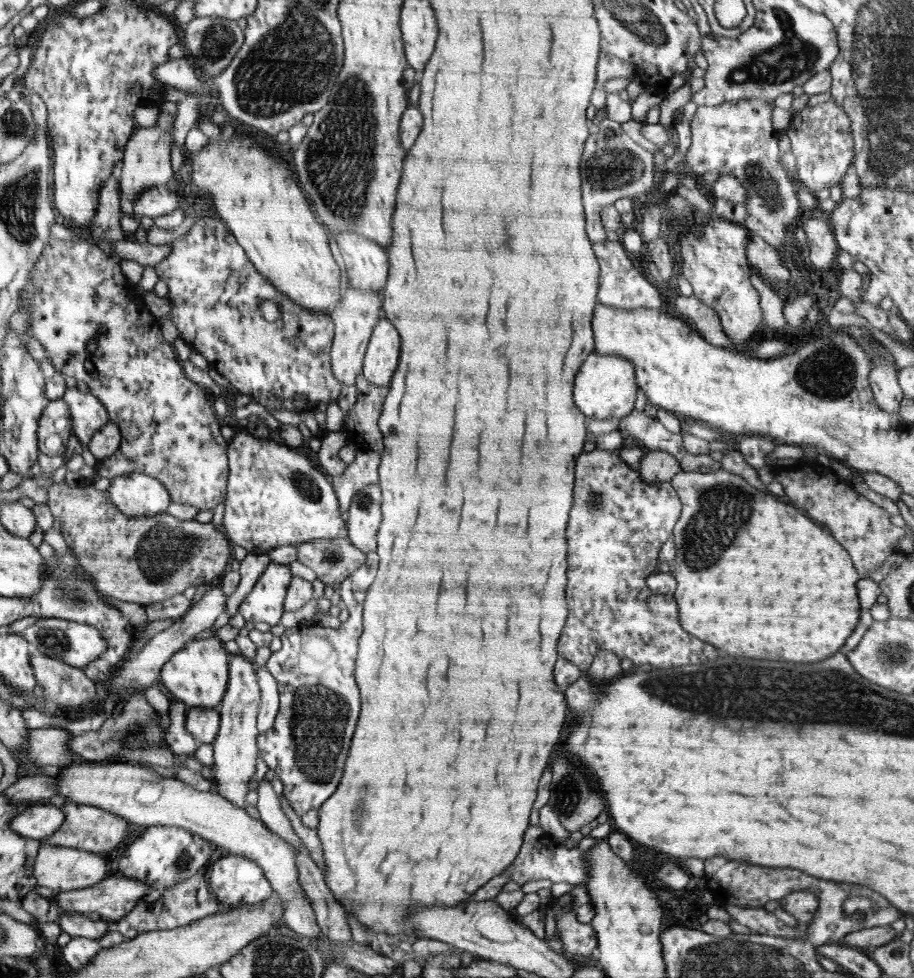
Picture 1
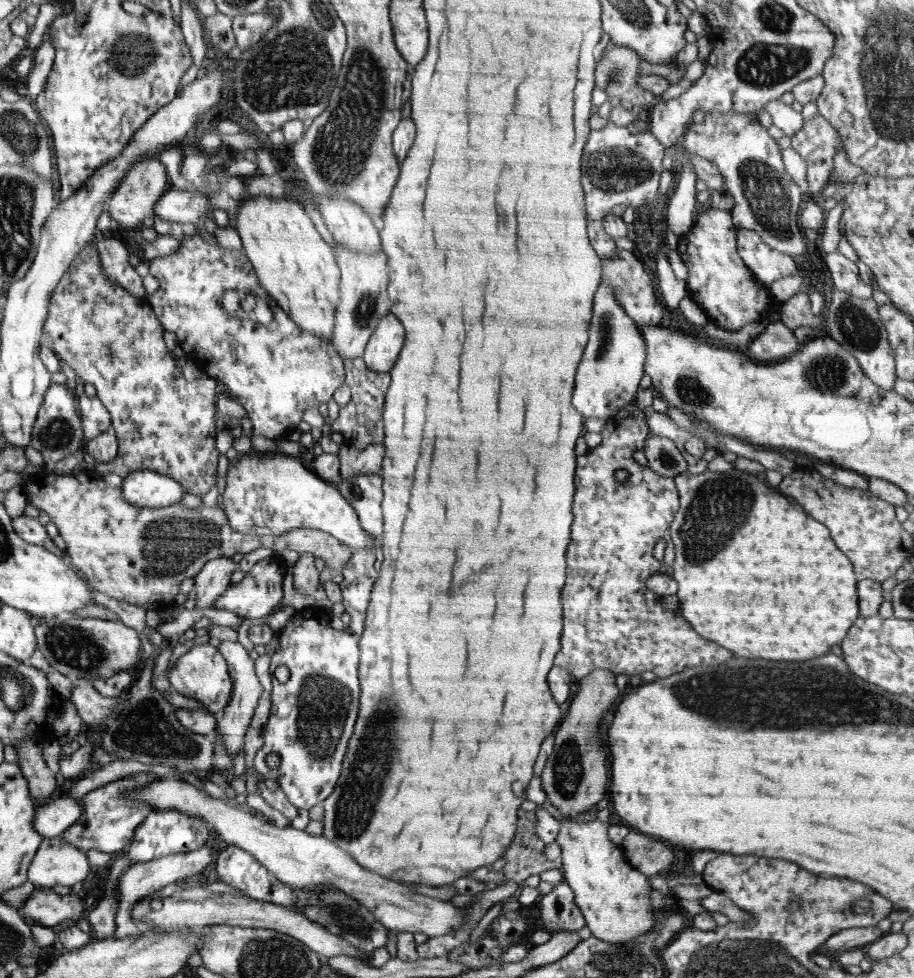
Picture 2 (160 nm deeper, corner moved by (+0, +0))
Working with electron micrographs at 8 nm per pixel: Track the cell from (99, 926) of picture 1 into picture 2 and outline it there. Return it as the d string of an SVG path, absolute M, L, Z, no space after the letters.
M44 888L41 890L34 890L25 901L23 907L20 910L20 914L25 919L32 919L38 925L44 925L45 927L53 927L59 925L60 922L66 922L68 919L72 919L75 922L78 919L86 919L86 911L82 907L84 901L79 895L71 893L70 895L60 895L51 891L47 891Z

